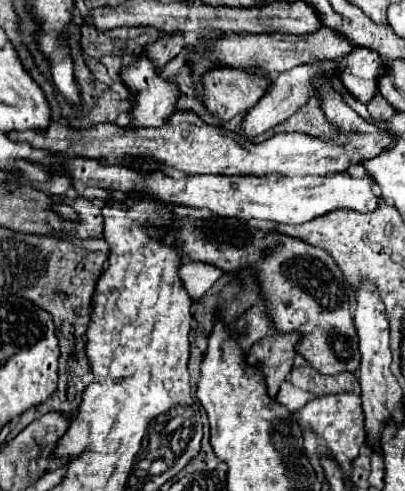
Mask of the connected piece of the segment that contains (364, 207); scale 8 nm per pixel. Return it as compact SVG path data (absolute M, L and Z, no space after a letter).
M65 159L63 163L69 167L73 189L81 195L89 187L103 187L107 191L117 191L117 195L125 195L129 191L149 193L165 203L187 205L195 209L209 209L221 217L245 217L245 219L271 219L275 223L307 223L331 211L349 209L359 213L371 213L379 207L381 195L375 191L375 181L371 175L353 177L349 173L335 173L327 177L285 177L285 175L195 175L173 179L169 175L161 175L161 171L143 173L125 165L99 165L95 159Z

